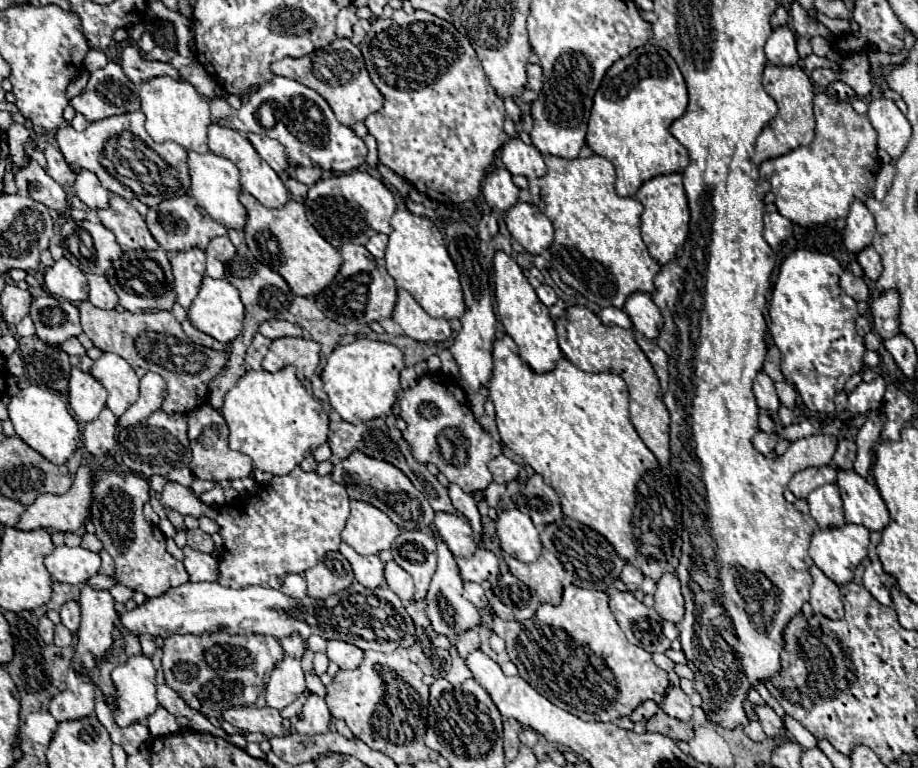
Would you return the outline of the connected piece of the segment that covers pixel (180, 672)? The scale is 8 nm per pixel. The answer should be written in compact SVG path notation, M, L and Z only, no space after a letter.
M227 631L203 635L171 635L163 645L165 685L173 689L191 709L221 717L223 709L255 705L265 693L265 683L277 661L283 659L281 645L271 635L229 635Z

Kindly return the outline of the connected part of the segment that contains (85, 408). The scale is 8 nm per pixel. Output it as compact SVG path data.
M79 369L71 371L69 405L79 421L83 423L93 421L105 407L105 401L107 401L107 391L97 379L93 379L93 375L83 373Z

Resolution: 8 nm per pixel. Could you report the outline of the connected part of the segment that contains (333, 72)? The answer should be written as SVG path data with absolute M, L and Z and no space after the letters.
M335 39L331 45L317 49L301 59L285 57L285 59L273 63L271 71L275 75L295 79L295 81L311 87L313 91L317 91L333 109L333 113L337 115L337 121L347 127L351 127L357 121L363 121L367 115L371 115L383 107L383 95L369 79L363 55L361 55L359 47L355 47L349 39Z

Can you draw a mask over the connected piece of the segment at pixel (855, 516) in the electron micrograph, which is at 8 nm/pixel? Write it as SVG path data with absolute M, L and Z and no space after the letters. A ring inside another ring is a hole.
M837 469L837 485L843 499L845 519L865 525L869 531L883 531L889 523L889 511L875 485L853 469Z

